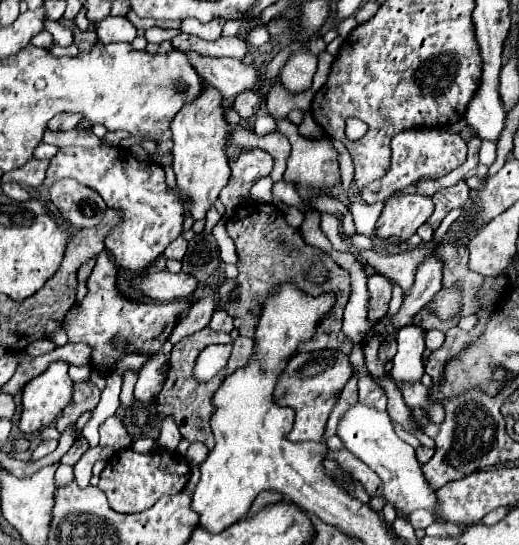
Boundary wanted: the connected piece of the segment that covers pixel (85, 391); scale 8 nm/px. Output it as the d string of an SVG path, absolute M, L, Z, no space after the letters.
M93 382L75 384L73 404L69 404L69 406L63 410L63 414L61 414L61 418L57 420L55 428L57 428L59 432L63 432L65 426L71 424L71 422L75 422L83 412L93 410L93 408L97 406L97 402L99 402L99 396L101 396L101 392L99 392L99 388L97 388Z

